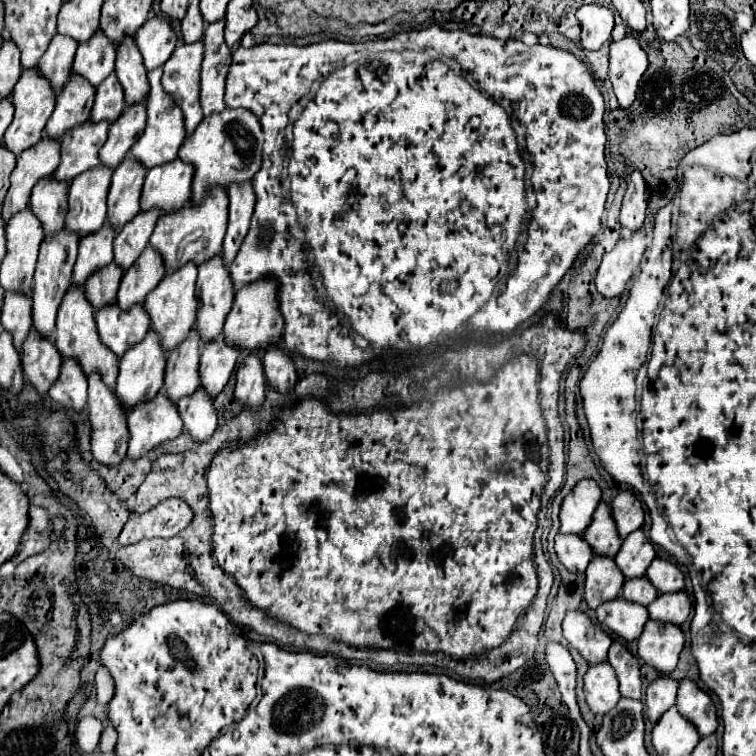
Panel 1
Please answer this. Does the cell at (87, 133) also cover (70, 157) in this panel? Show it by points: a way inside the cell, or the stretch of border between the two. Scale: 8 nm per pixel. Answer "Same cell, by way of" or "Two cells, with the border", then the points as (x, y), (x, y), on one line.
Same cell, by way of (79, 150)

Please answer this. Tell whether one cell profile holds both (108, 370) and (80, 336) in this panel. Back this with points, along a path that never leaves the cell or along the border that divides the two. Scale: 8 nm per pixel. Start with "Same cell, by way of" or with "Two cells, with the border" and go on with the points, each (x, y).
Same cell, by way of (97, 351)

